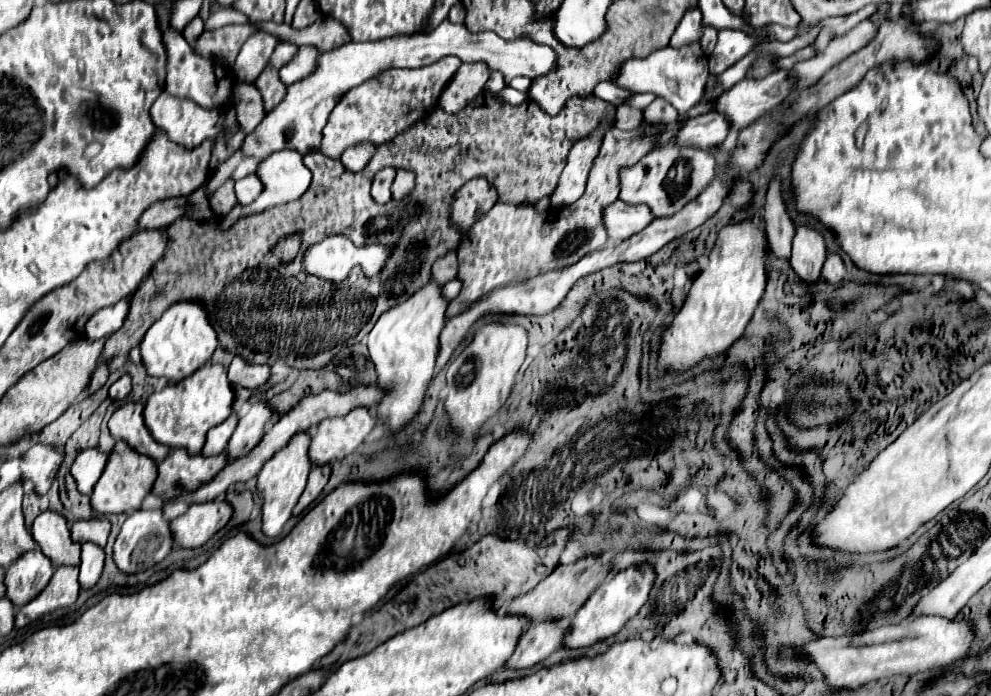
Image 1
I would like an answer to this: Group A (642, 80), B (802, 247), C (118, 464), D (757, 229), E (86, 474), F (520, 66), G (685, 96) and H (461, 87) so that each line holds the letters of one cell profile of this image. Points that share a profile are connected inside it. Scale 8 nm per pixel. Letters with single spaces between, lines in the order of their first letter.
A G
B
C
D
E
F
H

